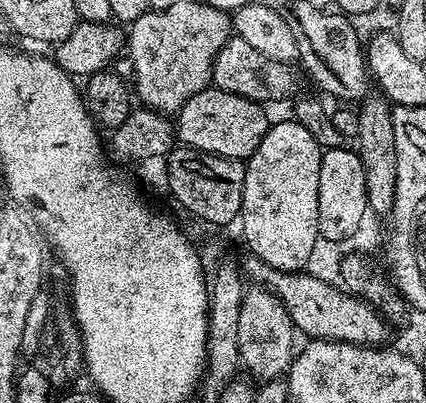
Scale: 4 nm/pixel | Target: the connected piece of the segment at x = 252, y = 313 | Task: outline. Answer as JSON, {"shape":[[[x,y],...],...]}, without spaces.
{"shape":[[[253,286],[244,293],[239,306],[238,354],[240,363],[249,367],[252,379],[257,382],[276,380],[288,373],[293,362],[295,329],[284,302],[264,286]]]}

